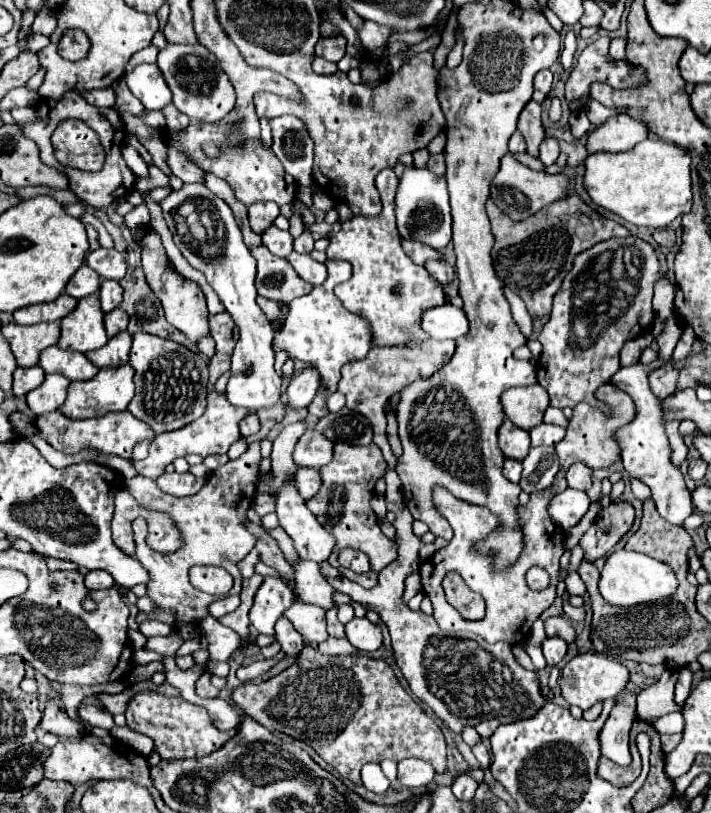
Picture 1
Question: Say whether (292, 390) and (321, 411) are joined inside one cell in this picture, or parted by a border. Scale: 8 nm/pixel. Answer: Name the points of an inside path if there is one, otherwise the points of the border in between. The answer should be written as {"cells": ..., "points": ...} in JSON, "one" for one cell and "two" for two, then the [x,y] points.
{"cells":"two","points":[[307,408],[311,404],[311,401],[313,401],[313,399],[315,398],[315,395],[317,394],[319,385],[321,383]]}

